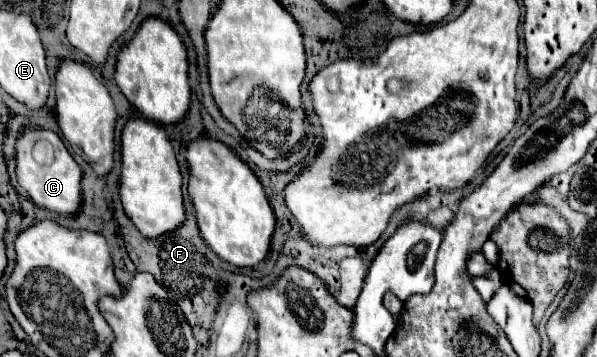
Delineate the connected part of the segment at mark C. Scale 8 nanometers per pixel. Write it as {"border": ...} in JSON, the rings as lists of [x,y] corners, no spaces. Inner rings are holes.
{"border":[[[28,128],[16,140],[16,176],[38,208],[48,208],[56,214],[74,214],[80,208],[80,166],[64,146],[58,134],[42,128]]]}

